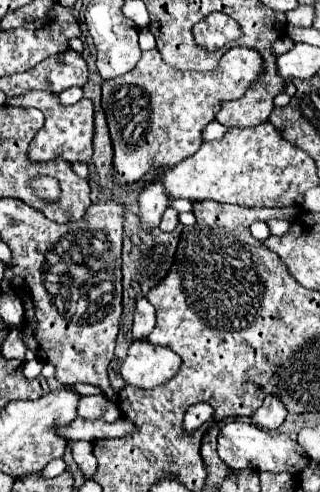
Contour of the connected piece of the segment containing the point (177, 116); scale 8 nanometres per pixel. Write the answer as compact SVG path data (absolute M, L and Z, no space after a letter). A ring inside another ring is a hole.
M249 47L229 49L215 73L177 71L161 59L157 49L143 51L135 69L103 83L101 105L115 149L115 181L139 181L149 171L173 167L199 151L201 133L215 119L219 103L241 97L259 71L261 55Z

